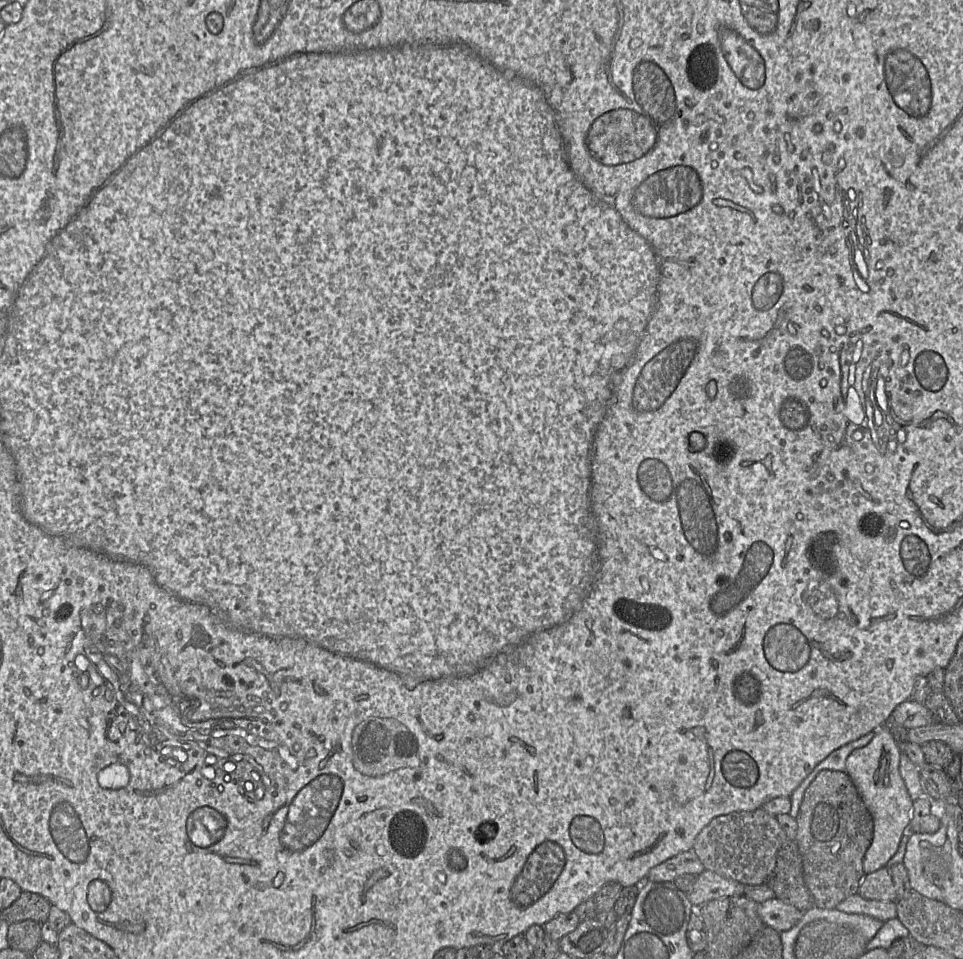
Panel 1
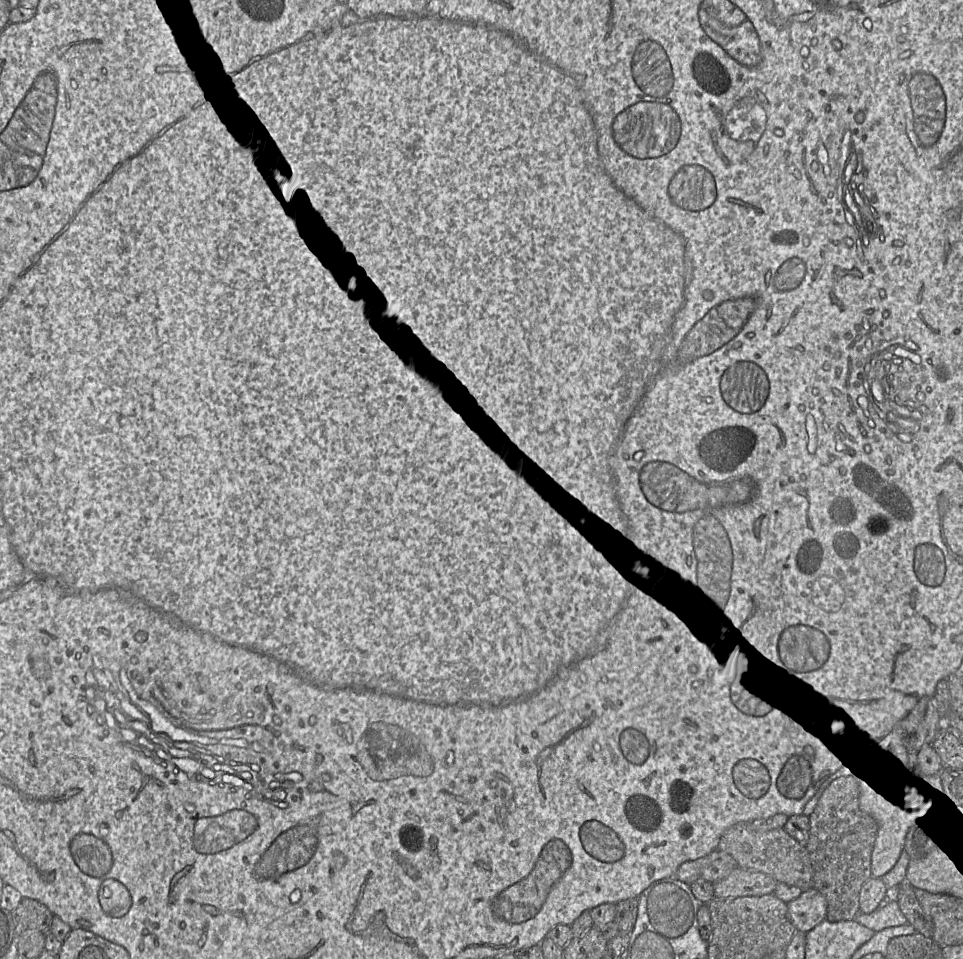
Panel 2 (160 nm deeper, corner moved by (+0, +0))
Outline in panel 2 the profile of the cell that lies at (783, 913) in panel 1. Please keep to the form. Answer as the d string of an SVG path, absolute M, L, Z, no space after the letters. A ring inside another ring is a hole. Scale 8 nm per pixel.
M814 888L803 891L798 898L788 902L787 907L792 924L804 933L824 921L827 916L826 899Z

